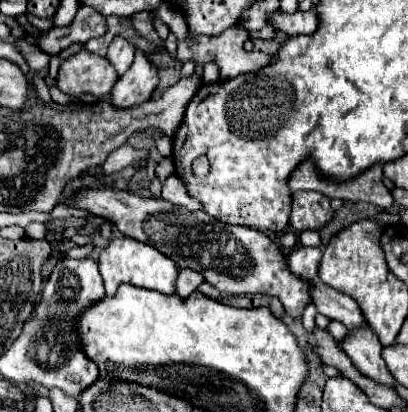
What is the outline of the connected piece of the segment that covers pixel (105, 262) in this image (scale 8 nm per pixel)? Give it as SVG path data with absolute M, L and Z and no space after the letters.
M119 237L113 239L99 255L99 271L101 277L105 281L105 291L109 295L113 295L119 287L119 283L131 283L135 287L143 287L143 289L157 289L163 295L173 295L175 293L175 281L179 275L179 267L175 267L175 263L165 257L161 251L153 249L147 243L141 243L137 239L131 237Z

